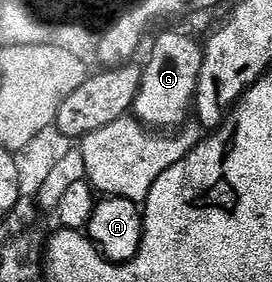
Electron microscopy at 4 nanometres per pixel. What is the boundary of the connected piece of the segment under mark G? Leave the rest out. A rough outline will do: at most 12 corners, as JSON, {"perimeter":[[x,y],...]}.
{"perimeter":[[155,40],[132,109],[141,123],[177,127],[197,95],[200,40]]}

